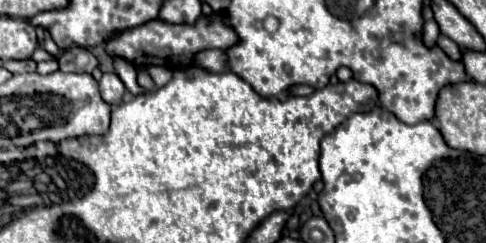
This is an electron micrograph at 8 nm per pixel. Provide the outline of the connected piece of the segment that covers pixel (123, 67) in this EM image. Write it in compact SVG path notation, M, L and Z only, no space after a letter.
M114 58L114 66L116 66L116 74L120 76L120 80L124 82L124 86L132 92L132 94L144 94L146 90L136 82L136 70L134 66L124 60L124 58Z

